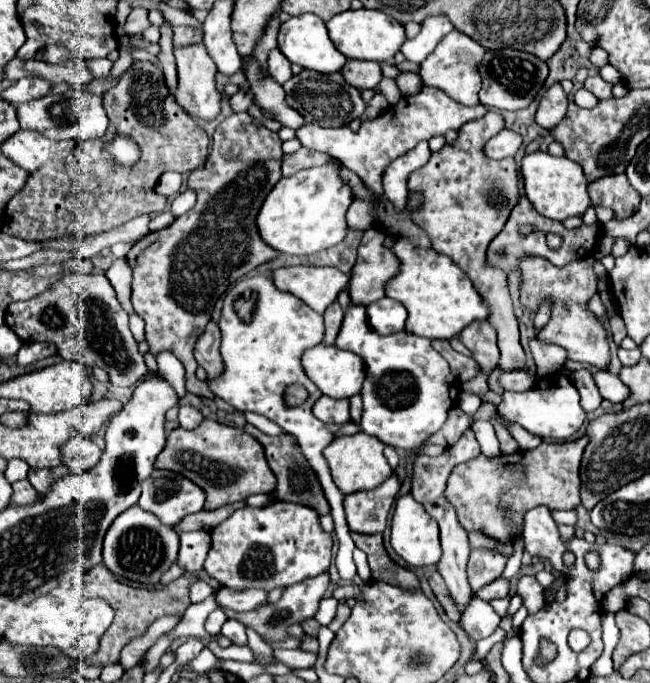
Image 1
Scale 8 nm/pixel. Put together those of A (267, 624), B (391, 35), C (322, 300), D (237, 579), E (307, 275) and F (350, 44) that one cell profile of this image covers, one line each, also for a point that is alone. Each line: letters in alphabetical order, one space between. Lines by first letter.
A
B F
C E
D

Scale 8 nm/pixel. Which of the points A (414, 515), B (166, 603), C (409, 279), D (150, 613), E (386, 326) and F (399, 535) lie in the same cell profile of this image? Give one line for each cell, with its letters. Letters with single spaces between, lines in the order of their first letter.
A F
B D
C
E

